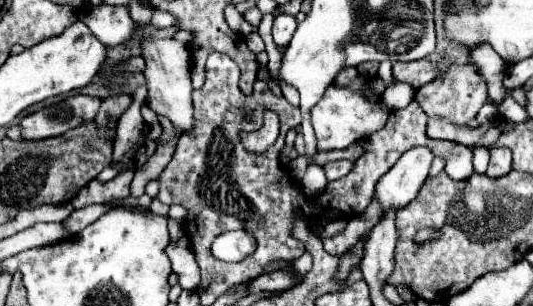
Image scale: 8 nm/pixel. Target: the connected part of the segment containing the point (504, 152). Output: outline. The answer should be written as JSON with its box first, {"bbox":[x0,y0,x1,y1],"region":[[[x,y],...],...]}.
{"bbox":[486,148,512,178],"region":[[[492,148],[486,176],[500,178],[512,170],[512,152],[508,148]]]}

